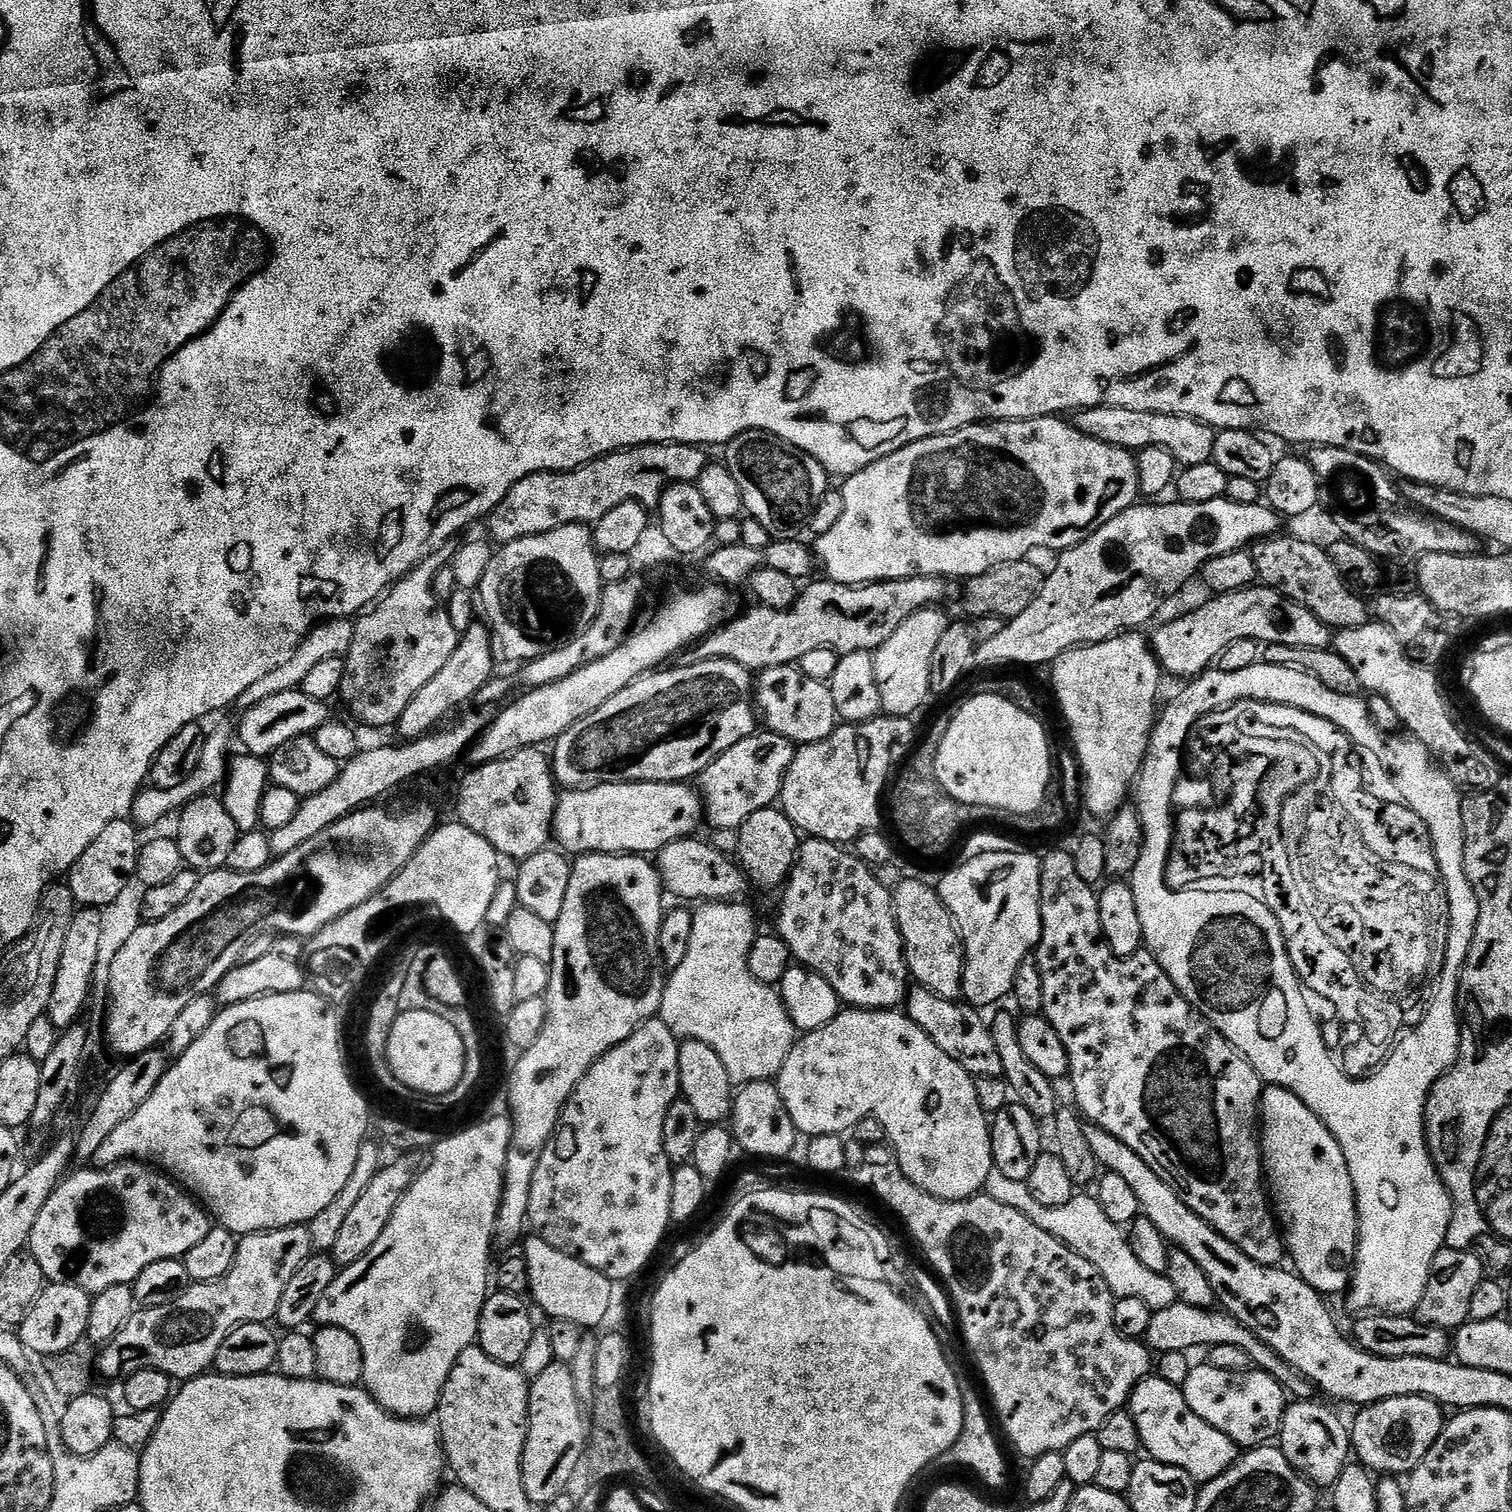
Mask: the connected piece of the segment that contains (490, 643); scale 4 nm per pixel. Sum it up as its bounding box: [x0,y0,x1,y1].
[398,622,497,742]

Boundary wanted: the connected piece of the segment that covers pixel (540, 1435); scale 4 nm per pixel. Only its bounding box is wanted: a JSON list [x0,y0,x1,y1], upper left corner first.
[522,1362,590,1506]

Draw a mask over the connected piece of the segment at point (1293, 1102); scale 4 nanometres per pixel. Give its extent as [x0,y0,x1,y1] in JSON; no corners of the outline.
[1259,1087,1360,1293]

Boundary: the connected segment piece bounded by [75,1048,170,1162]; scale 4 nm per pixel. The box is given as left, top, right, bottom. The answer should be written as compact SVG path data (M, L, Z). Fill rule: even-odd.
M152 1048L149 1052L143 1052L137 1056L131 1057L112 1077L108 1080L108 1085L100 1092L100 1097L96 1100L96 1105L92 1108L92 1113L88 1116L88 1121L80 1128L80 1136L75 1137L76 1155L75 1159L80 1162L95 1161L98 1149L122 1122L126 1122L154 1094L158 1082L168 1073L170 1060L163 1056L160 1048Z

